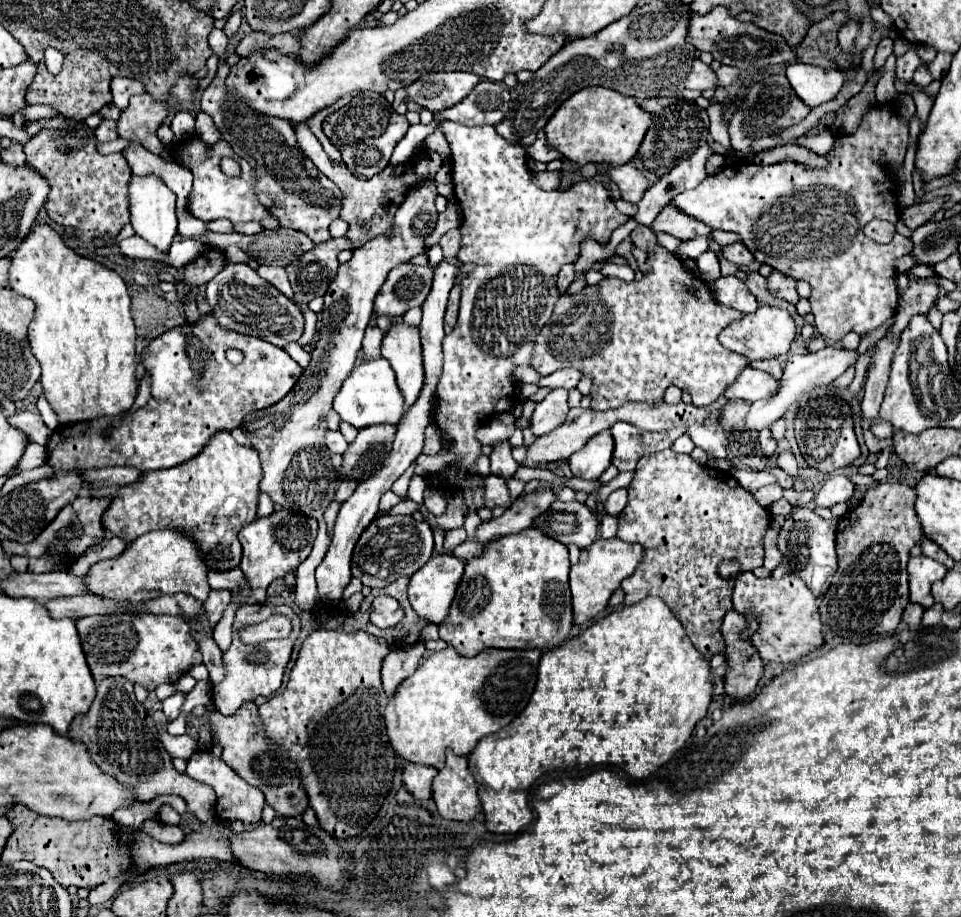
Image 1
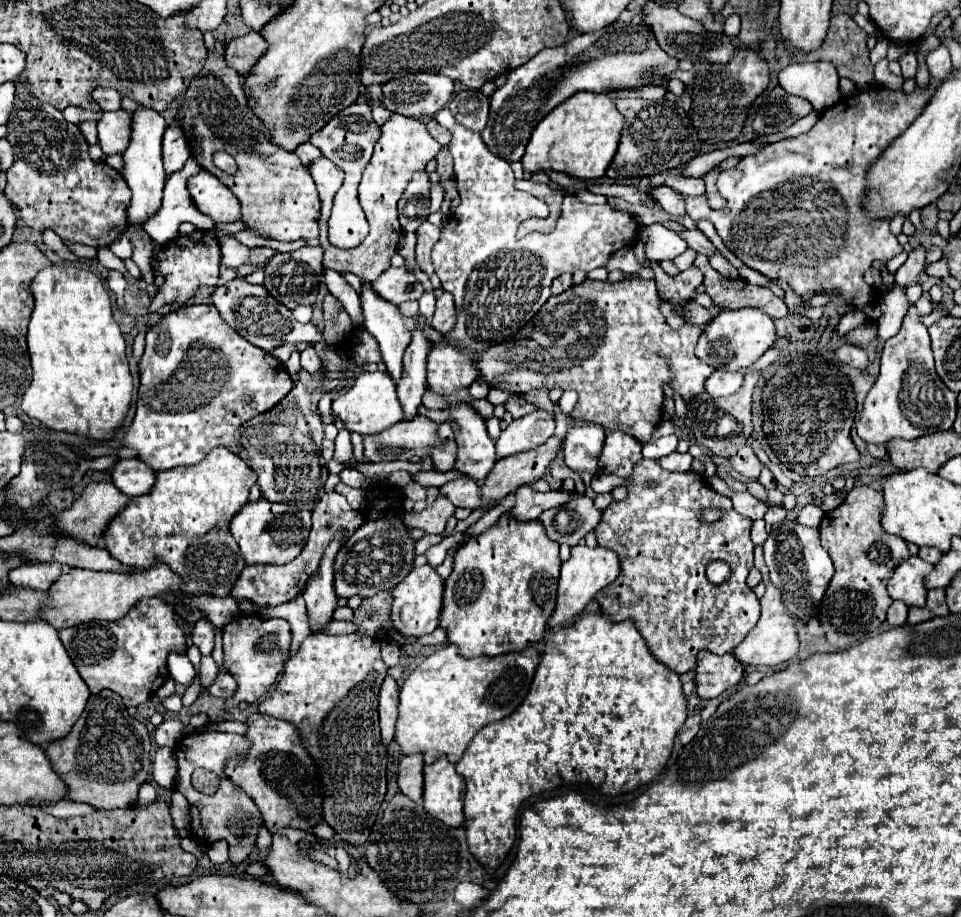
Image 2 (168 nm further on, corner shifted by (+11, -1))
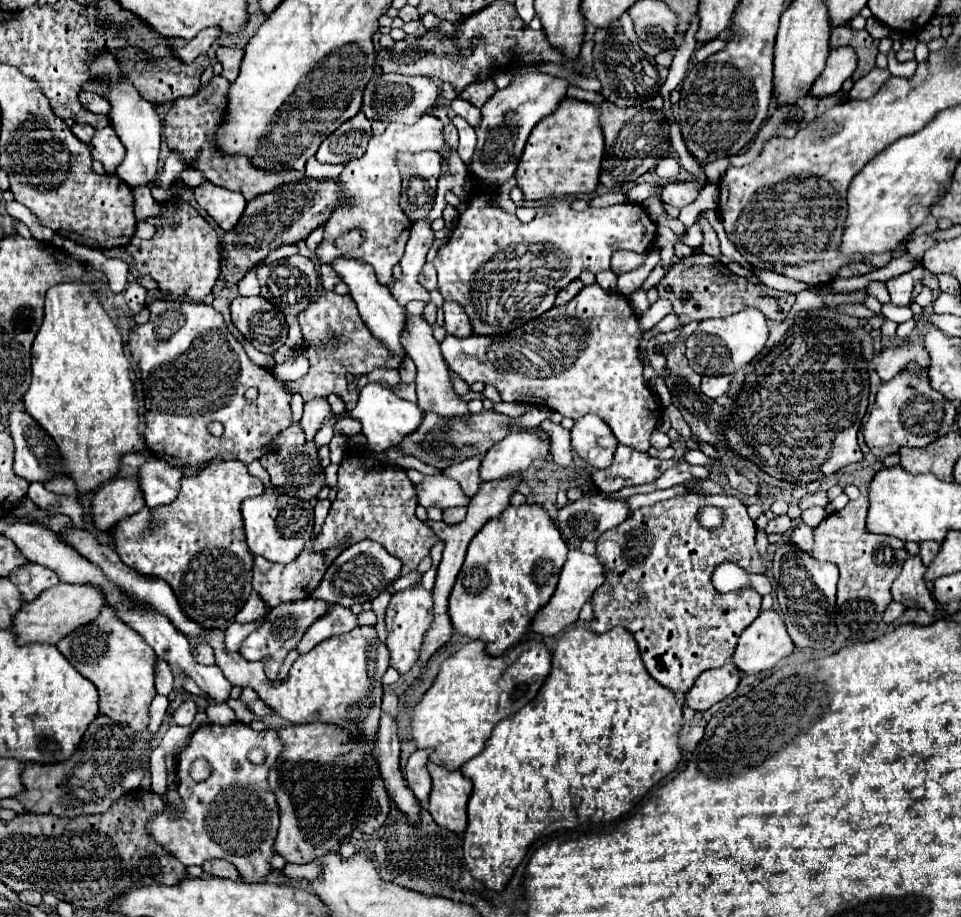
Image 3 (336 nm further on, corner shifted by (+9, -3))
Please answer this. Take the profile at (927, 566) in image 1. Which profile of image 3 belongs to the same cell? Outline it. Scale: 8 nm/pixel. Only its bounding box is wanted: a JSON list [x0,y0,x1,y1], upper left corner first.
[891,557,937,615]

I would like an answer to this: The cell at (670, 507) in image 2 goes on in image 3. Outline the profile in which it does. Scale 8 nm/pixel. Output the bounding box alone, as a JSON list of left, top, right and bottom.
[591,493,763,693]

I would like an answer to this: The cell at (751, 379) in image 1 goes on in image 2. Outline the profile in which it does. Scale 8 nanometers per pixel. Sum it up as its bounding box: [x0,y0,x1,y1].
[705,371,743,397]

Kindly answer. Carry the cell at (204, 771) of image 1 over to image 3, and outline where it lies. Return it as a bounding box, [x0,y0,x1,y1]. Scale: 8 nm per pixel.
[147,723,281,883]

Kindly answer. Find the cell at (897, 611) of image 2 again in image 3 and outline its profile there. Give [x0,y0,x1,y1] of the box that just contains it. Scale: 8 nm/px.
[883,601,905,625]

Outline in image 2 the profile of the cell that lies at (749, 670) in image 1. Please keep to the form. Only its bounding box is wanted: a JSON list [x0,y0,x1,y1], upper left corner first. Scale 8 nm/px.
[695,651,743,699]

